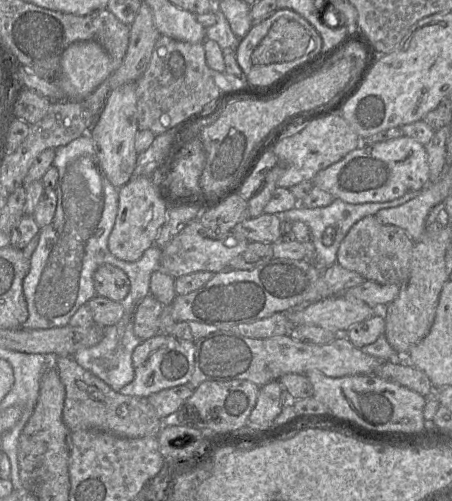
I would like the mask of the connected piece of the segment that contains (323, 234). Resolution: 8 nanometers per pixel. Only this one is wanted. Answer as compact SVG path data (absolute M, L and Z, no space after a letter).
M422 190L410 191L400 198L387 202L367 202L359 204L351 204L335 198L328 206L309 209L298 204L293 209L277 215L282 216L282 219L286 224L294 221L301 221L310 228L313 236L313 245L316 251L316 264L321 266L323 269L324 267L331 266L336 263L339 245L356 222L366 216L375 216L380 209L402 205L405 202L417 197L421 192Z

